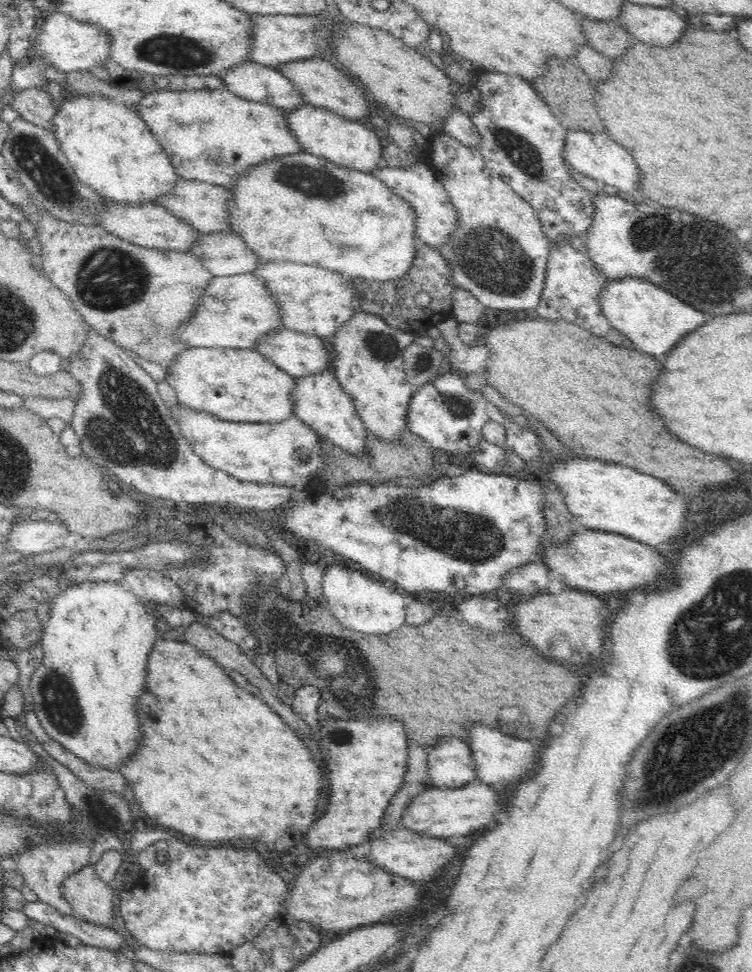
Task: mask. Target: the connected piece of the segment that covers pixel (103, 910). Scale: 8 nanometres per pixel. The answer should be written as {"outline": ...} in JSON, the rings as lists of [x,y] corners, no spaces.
{"outline":[[[86,866],[61,884],[61,894],[78,918],[110,927],[114,918],[116,892],[96,875],[95,866]]]}

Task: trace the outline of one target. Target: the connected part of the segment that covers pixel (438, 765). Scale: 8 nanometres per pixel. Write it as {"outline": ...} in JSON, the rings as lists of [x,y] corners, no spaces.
{"outline":[[[453,732],[450,737],[444,737],[442,734],[437,734],[440,737],[438,744],[434,744],[433,750],[427,754],[427,764],[429,766],[430,782],[433,787],[445,788],[460,788],[471,780],[478,779],[475,772],[475,764],[471,759],[471,750],[466,741],[462,740],[460,734]]]}

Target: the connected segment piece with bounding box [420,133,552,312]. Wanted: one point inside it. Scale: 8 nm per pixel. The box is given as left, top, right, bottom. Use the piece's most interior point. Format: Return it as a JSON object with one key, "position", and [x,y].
{"position":[500,253]}

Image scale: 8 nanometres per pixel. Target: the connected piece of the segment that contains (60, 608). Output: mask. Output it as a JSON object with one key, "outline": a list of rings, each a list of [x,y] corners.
{"outline":[[[85,581],[80,584],[72,584],[68,586],[64,592],[57,594],[50,606],[52,612],[49,620],[44,624],[41,646],[43,647],[43,660],[38,666],[38,670],[32,674],[30,678],[30,694],[33,700],[33,710],[40,720],[41,726],[46,730],[46,734],[50,736],[51,742],[60,743],[70,753],[85,760],[88,764],[101,766],[108,770],[116,771],[118,765],[123,765],[128,756],[132,752],[136,752],[138,748],[138,740],[140,740],[140,724],[138,724],[138,712],[136,712],[136,698],[142,696],[144,692],[144,684],[146,684],[146,664],[148,664],[148,656],[154,648],[157,640],[157,620],[154,614],[144,605],[144,601],[140,600],[136,595],[125,590],[119,582],[116,581]]]}

